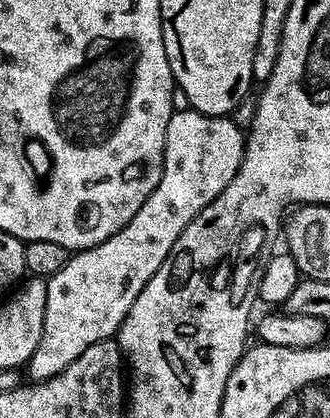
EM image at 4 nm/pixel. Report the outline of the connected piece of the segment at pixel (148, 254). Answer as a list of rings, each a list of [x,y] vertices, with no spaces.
[[[177,109],[166,124],[162,180],[158,180],[158,188],[150,192],[146,204],[114,236],[88,250],[75,251],[67,264],[47,279],[46,324],[42,324],[42,340],[38,340],[26,367],[32,382],[58,376],[86,348],[119,335],[122,320],[138,300],[138,292],[162,268],[186,224],[234,180],[244,159],[245,131],[236,127],[231,117],[183,109]]]

